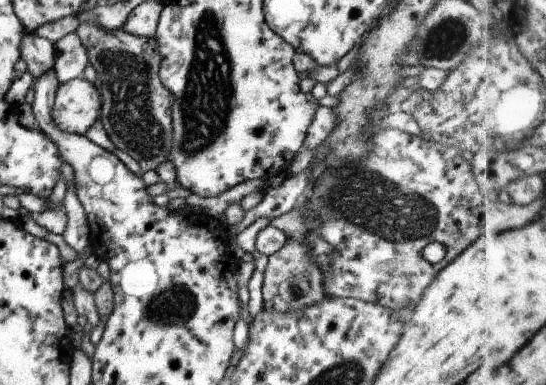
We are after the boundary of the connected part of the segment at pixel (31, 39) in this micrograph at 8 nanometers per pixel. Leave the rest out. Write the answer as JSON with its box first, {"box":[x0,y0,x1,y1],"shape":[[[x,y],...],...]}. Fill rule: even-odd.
{"box":[19,32,54,80],"shape":[[[35,32],[23,33],[19,44],[20,58],[26,64],[26,70],[34,80],[41,78],[49,72],[54,65],[53,44],[45,38],[39,37]]]}

